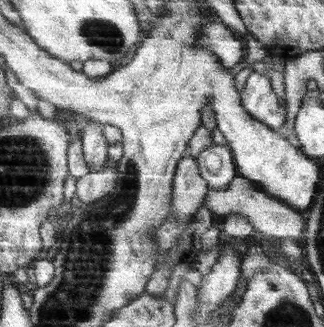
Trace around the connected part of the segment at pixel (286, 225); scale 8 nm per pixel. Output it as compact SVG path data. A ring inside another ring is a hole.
M240 174L230 182L227 189L223 191L210 189L203 207L207 207L211 213L217 216L243 215L257 230L258 235L264 234L267 237L275 237L275 239L287 237L287 239L297 242L305 234L306 222L299 212L264 192L249 178Z

